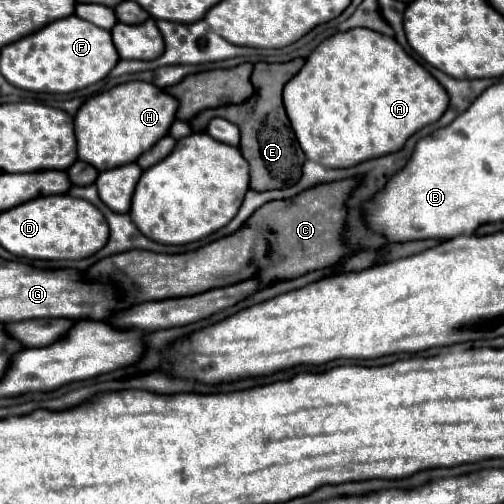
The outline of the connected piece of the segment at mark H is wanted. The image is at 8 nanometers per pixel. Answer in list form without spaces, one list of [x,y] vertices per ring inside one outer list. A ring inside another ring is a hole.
[[[126,82],[120,84],[108,92],[102,92],[88,102],[84,102],[74,118],[74,130],[76,130],[76,142],[78,142],[78,158],[86,164],[92,164],[98,172],[104,172],[108,168],[118,168],[124,164],[132,164],[142,156],[152,144],[156,144],[160,138],[164,138],[174,122],[178,102],[170,94],[158,90],[150,82]]]

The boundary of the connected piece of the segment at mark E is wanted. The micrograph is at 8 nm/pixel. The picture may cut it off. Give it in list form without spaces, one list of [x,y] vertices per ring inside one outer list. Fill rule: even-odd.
[[[296,58],[286,64],[258,62],[252,72],[254,96],[236,108],[240,118],[232,118],[232,122],[240,128],[240,152],[250,162],[250,190],[264,192],[272,188],[290,188],[290,184],[298,182],[302,176],[306,156],[298,146],[298,140],[294,138],[294,132],[282,106],[282,88],[296,72],[300,72],[302,66],[302,58]]]

